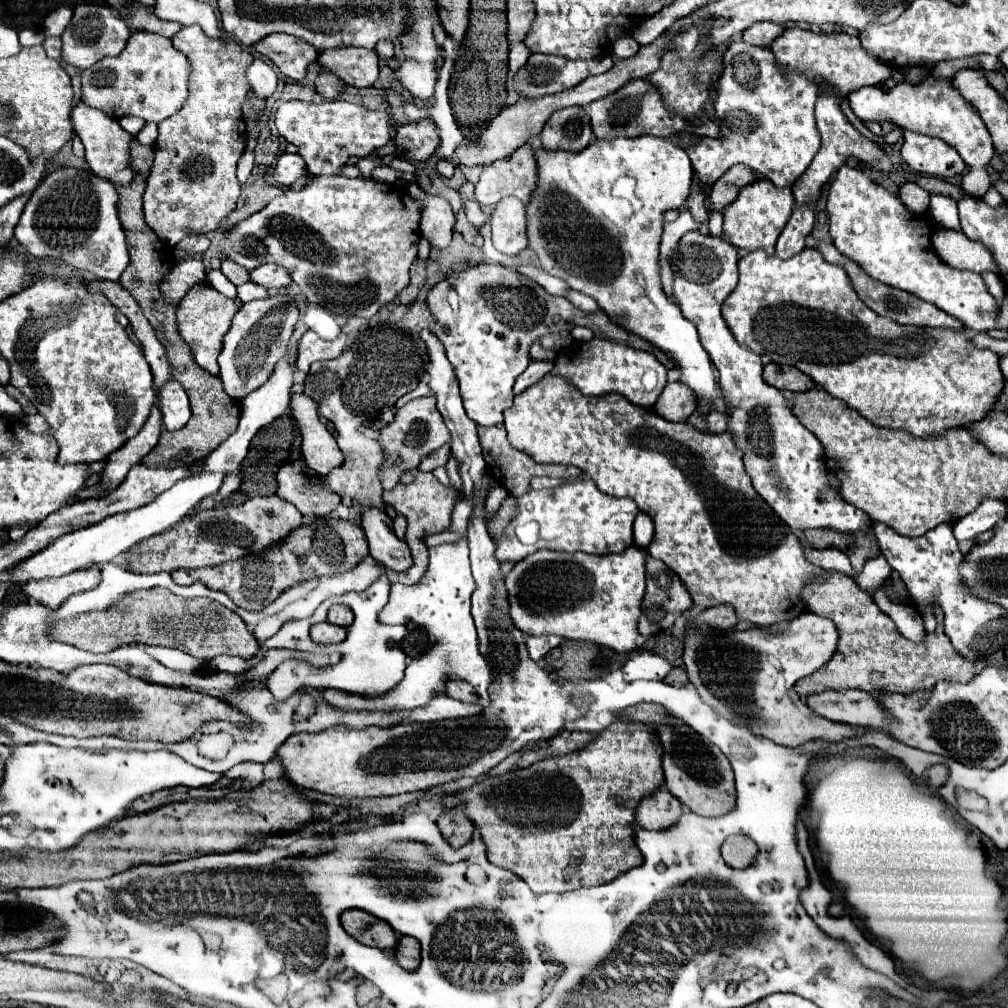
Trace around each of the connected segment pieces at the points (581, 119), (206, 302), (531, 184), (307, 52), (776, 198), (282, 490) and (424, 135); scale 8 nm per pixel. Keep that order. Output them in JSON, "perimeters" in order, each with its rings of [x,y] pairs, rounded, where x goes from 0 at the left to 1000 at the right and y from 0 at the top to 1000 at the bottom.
{"perimeters":[[[[561,106],[545,116],[535,138],[541,150],[572,152],[588,142],[590,134],[578,106]]],[[[197,281],[191,283],[184,295],[180,297],[178,305],[176,305],[176,322],[178,322],[178,330],[182,334],[182,338],[189,344],[193,358],[197,360],[197,364],[201,364],[203,368],[207,368],[209,372],[217,372],[217,362],[215,362],[215,354],[221,346],[221,334],[225,332],[229,318],[233,314],[233,311],[237,309],[237,301],[223,295],[221,291],[213,289],[209,283],[205,281]]],[[[526,142],[517,145],[505,158],[489,160],[487,164],[481,166],[481,170],[475,176],[475,182],[471,184],[471,197],[477,203],[491,203],[503,193],[515,195],[519,201],[527,199],[527,191],[533,186],[533,158],[531,158],[531,148]]],[[[269,33],[267,37],[253,43],[251,51],[267,59],[283,76],[291,80],[301,80],[305,66],[316,57],[316,51],[311,49],[303,39],[285,33]]],[[[753,178],[747,184],[735,188],[731,199],[727,199],[725,203],[719,205],[717,229],[719,229],[721,237],[733,247],[739,247],[739,249],[757,247],[761,253],[767,253],[773,231],[777,229],[779,221],[783,219],[787,205],[789,205],[789,195],[787,195],[783,186],[773,188],[765,180]]],[[[303,455],[279,461],[275,469],[275,491],[295,503],[301,511],[322,513],[336,499],[338,491],[322,481],[322,473],[315,471],[303,459]]],[[[428,118],[398,124],[392,132],[394,154],[410,160],[424,160],[436,144],[436,132]]]]}

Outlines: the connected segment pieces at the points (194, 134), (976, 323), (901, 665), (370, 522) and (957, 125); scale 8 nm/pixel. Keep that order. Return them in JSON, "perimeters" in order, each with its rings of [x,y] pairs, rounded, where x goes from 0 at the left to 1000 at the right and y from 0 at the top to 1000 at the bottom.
{"perimeters":[[[[197,25],[181,27],[173,36],[172,47],[188,59],[188,94],[184,104],[168,118],[158,122],[158,136],[154,140],[154,162],[146,176],[146,188],[142,193],[142,209],[146,223],[166,243],[176,243],[186,233],[197,233],[211,229],[219,223],[237,197],[237,180],[233,176],[233,164],[241,154],[245,142],[245,124],[239,114],[239,102],[247,90],[243,82],[243,66],[251,61],[251,53],[241,49],[229,37],[207,39]]],[[[836,164],[830,170],[830,176],[822,186],[820,213],[822,213],[822,229],[824,229],[824,235],[826,235],[826,243],[838,255],[842,255],[850,263],[854,263],[860,273],[864,273],[866,277],[870,277],[878,283],[886,283],[890,287],[902,289],[902,291],[910,293],[912,297],[932,305],[934,309],[941,311],[943,314],[951,316],[957,322],[957,326],[979,328],[979,326],[987,324],[989,303],[987,303],[987,297],[981,293],[973,273],[965,271],[965,269],[951,269],[951,267],[945,267],[945,265],[938,263],[924,245],[918,245],[918,235],[922,235],[922,231],[920,231],[922,223],[920,223],[918,215],[910,215],[908,211],[904,211],[892,199],[892,195],[888,195],[880,188],[876,188],[874,184],[866,182],[852,168]]],[[[818,568],[805,582],[799,582],[803,606],[813,612],[824,614],[832,626],[832,640],[828,650],[818,662],[807,670],[791,676],[789,686],[793,691],[814,688],[820,684],[856,684],[862,688],[906,688],[910,684],[924,684],[932,674],[961,678],[967,670],[967,656],[957,654],[947,646],[936,620],[920,628],[916,636],[906,638],[898,634],[882,610],[872,606],[864,590],[858,590],[846,574],[830,568]]],[[[370,503],[362,505],[358,523],[366,537],[368,553],[374,559],[390,566],[402,566],[410,559],[406,541],[390,529],[384,509],[380,509],[378,505],[370,505]]],[[[922,74],[916,82],[910,82],[910,84],[890,82],[882,90],[876,90],[874,86],[856,86],[846,90],[840,98],[846,112],[854,120],[882,118],[896,128],[922,134],[922,136],[932,136],[934,140],[941,142],[947,150],[951,150],[953,158],[957,158],[957,162],[963,166],[963,169],[954,176],[953,188],[963,195],[975,195],[981,189],[983,178],[977,166],[981,164],[987,152],[983,134],[977,122],[973,120],[971,112],[957,102],[957,98],[949,92],[949,88],[945,88],[943,80],[928,78],[926,74]]]]}

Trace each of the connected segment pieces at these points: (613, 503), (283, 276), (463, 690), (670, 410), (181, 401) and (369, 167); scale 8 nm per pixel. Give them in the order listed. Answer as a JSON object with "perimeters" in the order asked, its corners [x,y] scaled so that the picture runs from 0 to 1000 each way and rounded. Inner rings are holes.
{"perimeters":[[[[574,475],[547,485],[525,487],[517,493],[511,493],[511,499],[513,511],[505,517],[497,533],[489,533],[493,541],[491,555],[495,559],[511,561],[513,557],[519,557],[519,553],[537,545],[600,551],[618,549],[628,541],[628,517],[634,509],[632,499],[624,493],[612,495],[594,487],[588,475]]],[[[263,261],[263,263],[255,265],[255,267],[251,267],[247,273],[249,273],[251,281],[257,281],[257,283],[261,283],[265,287],[267,285],[277,287],[277,285],[285,285],[289,281],[289,275],[283,269],[283,265],[279,265],[275,261]]],[[[445,674],[441,688],[445,691],[451,691],[451,693],[457,693],[457,695],[463,695],[463,697],[471,697],[473,695],[473,688],[469,686],[469,680],[465,680],[459,674]]],[[[662,380],[648,406],[662,418],[680,420],[691,404],[688,390],[678,380]]],[[[168,378],[158,388],[158,406],[162,410],[162,422],[166,428],[178,428],[189,414],[189,404],[184,386],[176,378]]],[[[368,156],[357,158],[352,165],[356,168],[360,177],[368,177],[369,170],[376,165],[379,165],[379,161]]]]}

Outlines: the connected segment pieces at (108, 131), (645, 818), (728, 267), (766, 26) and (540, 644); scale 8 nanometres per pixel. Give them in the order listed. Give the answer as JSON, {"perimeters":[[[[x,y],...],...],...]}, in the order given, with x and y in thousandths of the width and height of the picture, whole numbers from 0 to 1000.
{"perimeters":[[[[78,102],[72,108],[70,114],[74,132],[80,136],[82,144],[84,144],[84,160],[88,162],[90,170],[100,176],[106,178],[110,182],[116,184],[124,184],[132,178],[132,172],[128,168],[128,140],[132,138],[132,134],[128,134],[124,128],[120,128],[120,124],[114,118],[104,116],[100,110],[84,106],[84,102]]],[[[652,783],[648,789],[642,789],[634,795],[630,816],[638,822],[654,824],[666,820],[676,809],[676,797],[662,785]]],[[[693,229],[680,231],[670,253],[668,297],[678,314],[691,324],[695,342],[713,368],[713,382],[723,406],[721,426],[727,430],[729,441],[737,447],[737,459],[747,483],[785,525],[856,525],[856,521],[862,519],[862,513],[836,497],[826,483],[822,483],[816,441],[813,436],[793,420],[785,404],[781,406],[777,390],[759,380],[755,354],[733,342],[715,314],[715,301],[731,283],[731,259],[733,251],[723,239],[695,233]]],[[[749,23],[737,31],[737,41],[751,47],[763,47],[773,35],[777,35],[777,31],[779,29],[769,23]]],[[[537,630],[537,632],[523,632],[523,644],[525,650],[535,656],[539,654],[547,644],[551,644],[559,634],[553,630]]]]}

